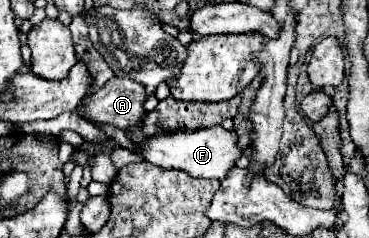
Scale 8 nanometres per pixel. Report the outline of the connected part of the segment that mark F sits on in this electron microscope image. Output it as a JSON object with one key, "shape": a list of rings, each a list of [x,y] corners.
{"shape":[[[141,124],[129,128],[129,134],[135,144],[139,144],[141,156],[161,168],[173,168],[173,170],[183,170],[195,178],[227,178],[227,174],[235,168],[235,162],[241,158],[243,148],[237,144],[237,134],[233,130],[225,130],[223,126],[213,126],[205,130],[195,130],[195,132],[159,132],[151,138],[145,138],[141,134]]]}

